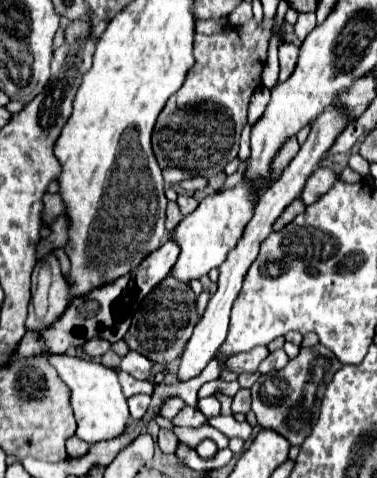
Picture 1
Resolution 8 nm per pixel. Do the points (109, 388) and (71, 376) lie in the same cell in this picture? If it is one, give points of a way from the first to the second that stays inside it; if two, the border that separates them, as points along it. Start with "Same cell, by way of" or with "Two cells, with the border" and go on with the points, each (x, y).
Same cell, by way of (89, 380)

